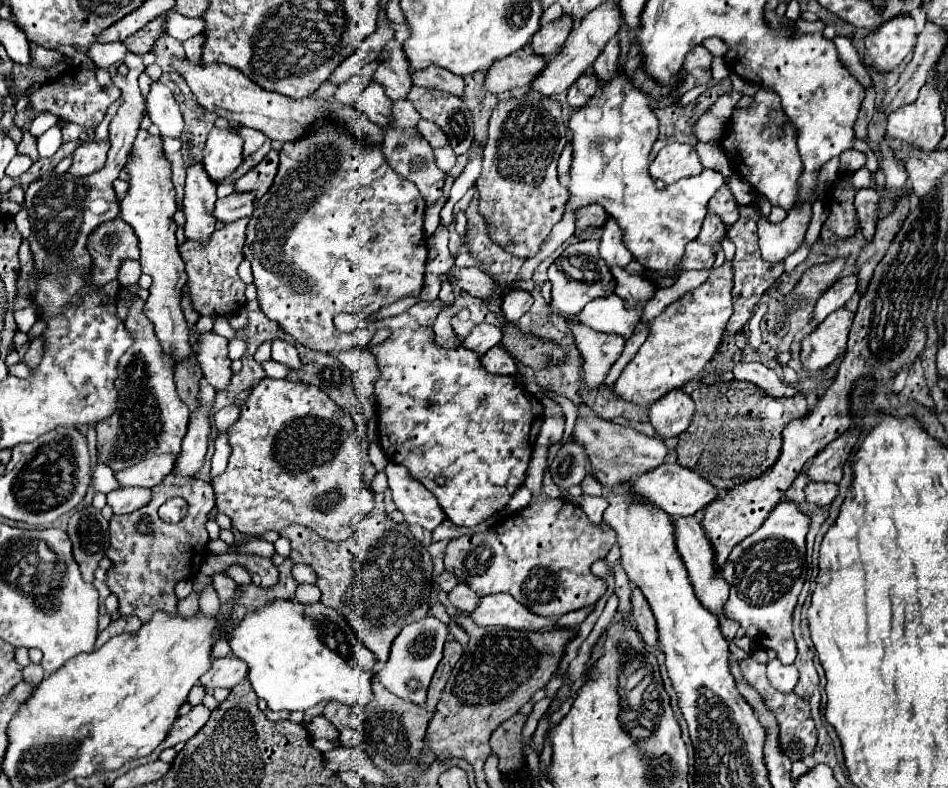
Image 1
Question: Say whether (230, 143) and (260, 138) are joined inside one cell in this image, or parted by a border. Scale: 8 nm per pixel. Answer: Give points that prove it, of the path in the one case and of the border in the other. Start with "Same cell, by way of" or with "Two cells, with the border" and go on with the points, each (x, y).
Two cells, with the border (239, 127), (236, 130), (236, 132), (238, 133), (238, 136), (242, 139), (242, 156), (244, 158)

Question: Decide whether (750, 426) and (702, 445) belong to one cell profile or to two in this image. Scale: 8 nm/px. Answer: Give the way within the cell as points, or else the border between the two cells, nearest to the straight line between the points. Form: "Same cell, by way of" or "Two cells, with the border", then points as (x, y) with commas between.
Same cell, by way of (726, 434)

